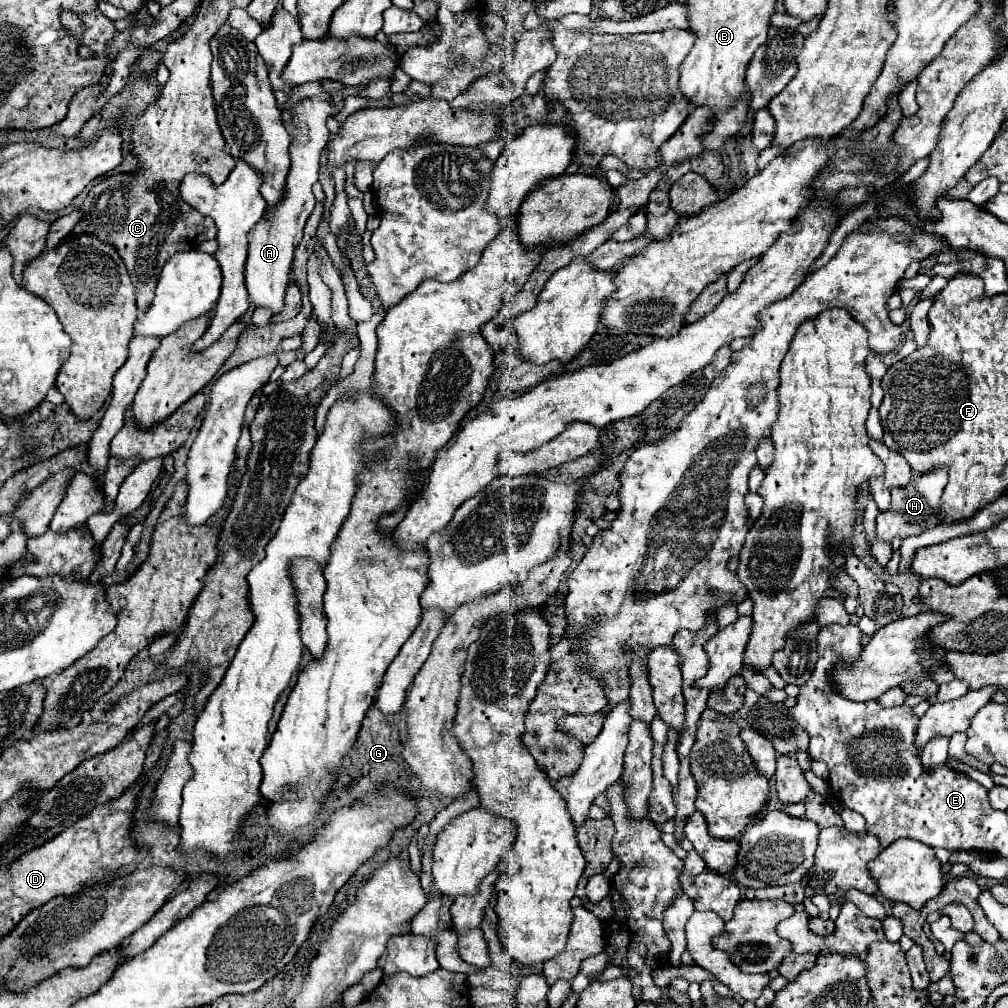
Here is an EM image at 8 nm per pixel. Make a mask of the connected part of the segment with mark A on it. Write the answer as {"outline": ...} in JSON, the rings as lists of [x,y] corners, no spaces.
{"outline":[[[326,95],[304,99],[294,107],[294,115],[292,115],[294,141],[290,145],[292,167],[286,179],[286,201],[282,201],[282,209],[274,213],[274,221],[270,221],[270,217],[264,215],[264,219],[250,231],[250,237],[248,237],[248,261],[246,261],[248,287],[246,289],[254,307],[266,307],[272,311],[272,315],[278,315],[284,311],[284,295],[290,279],[294,249],[302,241],[304,223],[316,205],[312,185],[318,181],[320,153],[326,147],[326,141],[330,139],[330,131],[326,127],[326,119],[330,113],[332,113],[332,107]]]}

